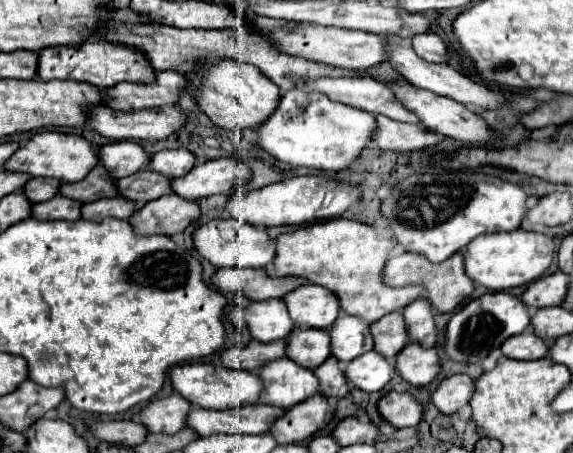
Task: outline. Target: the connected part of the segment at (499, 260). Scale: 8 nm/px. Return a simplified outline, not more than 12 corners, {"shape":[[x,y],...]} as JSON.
{"shape":[[522,228],[474,238],[466,274],[494,292],[540,278],[554,256]]}

